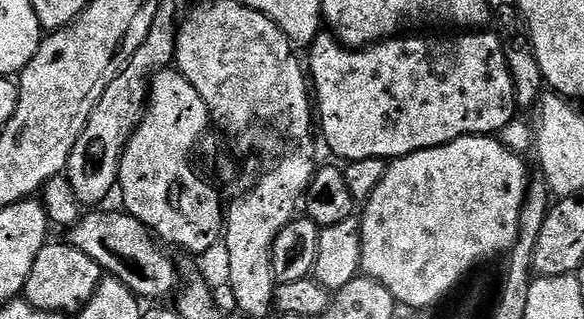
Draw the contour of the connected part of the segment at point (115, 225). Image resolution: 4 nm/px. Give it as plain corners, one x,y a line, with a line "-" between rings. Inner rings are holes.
97,208
86,213
68,231
68,245
91,256
106,275
118,278
138,299
165,300
179,286
179,266
169,259
170,251
139,220
117,210

